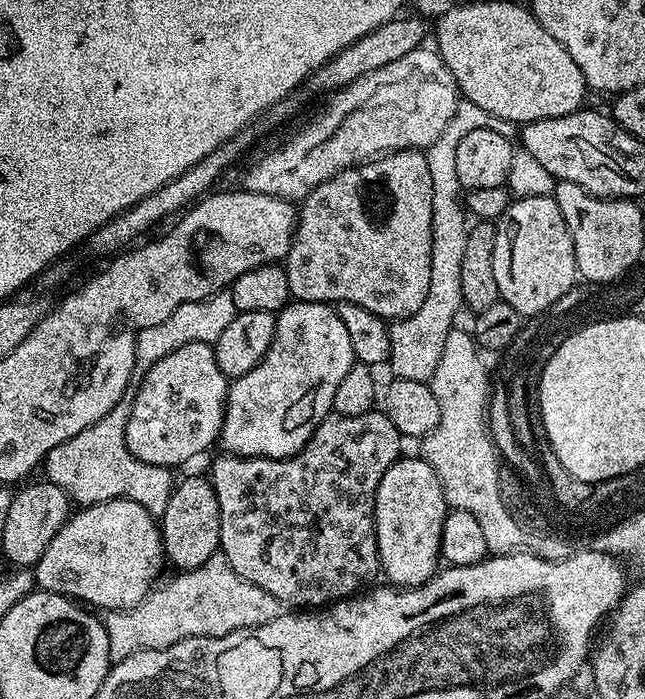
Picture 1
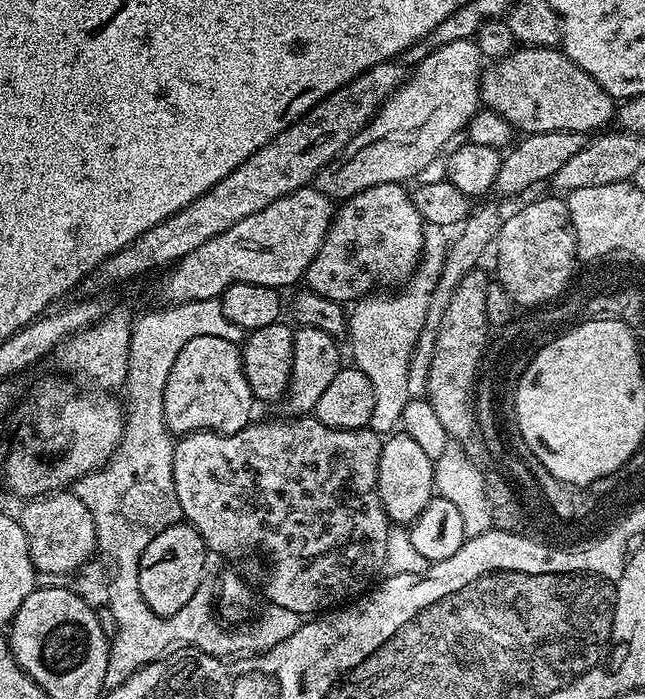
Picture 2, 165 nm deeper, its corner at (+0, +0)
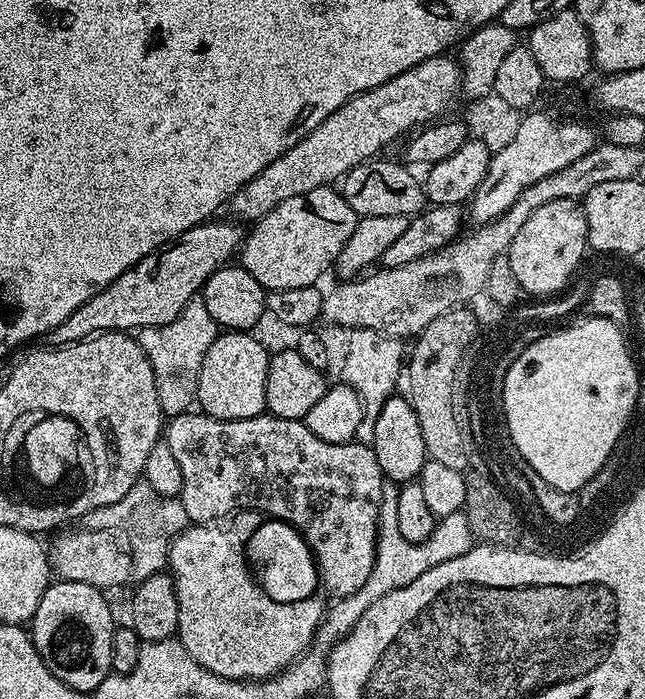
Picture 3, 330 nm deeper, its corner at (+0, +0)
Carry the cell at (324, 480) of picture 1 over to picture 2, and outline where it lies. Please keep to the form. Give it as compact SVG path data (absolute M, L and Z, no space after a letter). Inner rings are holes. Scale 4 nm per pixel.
M312 414L288 419L292 420L276 420L273 424L252 422L248 427L238 430L238 434L189 432L181 435L175 441L174 490L178 494L183 519L194 525L198 534L202 534L204 545L208 547L209 553L216 555L217 552L220 556L240 560L243 556L252 556L255 552L261 552L265 562L268 563L268 573L264 576L264 596L268 599L267 603L277 604L286 610L294 610L301 618L308 618L313 614L323 614L335 609L349 598L359 597L369 591L374 581L381 575L379 572L384 568L384 559L388 556L390 521L378 498L378 462L382 454L382 436L381 433L373 432L369 427L358 430L331 428L318 422Z

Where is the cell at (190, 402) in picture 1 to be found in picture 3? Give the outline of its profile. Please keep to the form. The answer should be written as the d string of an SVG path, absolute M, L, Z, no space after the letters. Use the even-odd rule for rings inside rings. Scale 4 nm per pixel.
M224 330L217 335L210 350L206 350L206 358L202 358L202 370L198 374L195 399L199 411L204 415L213 416L219 420L241 420L265 415L266 374L268 373L270 352L269 349L264 349L254 337L255 335L246 332Z

